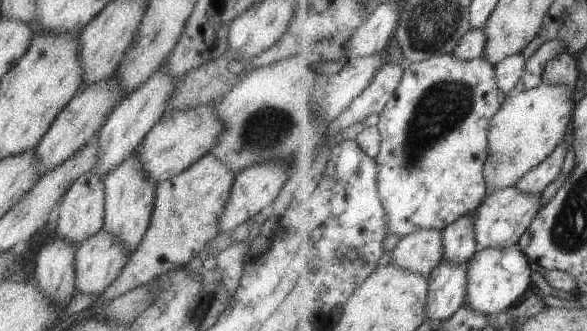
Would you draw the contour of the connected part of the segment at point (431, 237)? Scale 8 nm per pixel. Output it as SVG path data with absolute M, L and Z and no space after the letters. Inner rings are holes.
M426 228L404 236L391 251L391 263L429 278L444 259L444 234Z

